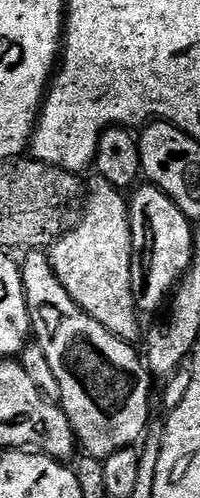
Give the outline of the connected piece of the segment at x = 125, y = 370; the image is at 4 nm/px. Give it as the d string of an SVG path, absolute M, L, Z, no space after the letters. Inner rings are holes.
M41 261L41 263L29 263L24 264L21 267L21 279L25 283L25 300L29 306L29 322L31 324L32 334L35 336L35 343L42 347L43 352L47 357L47 365L51 365L51 370L55 375L55 380L59 383L59 389L61 390L61 397L59 406L65 415L69 419L69 423L73 426L74 436L85 446L85 451L89 455L94 455L97 461L104 461L108 455L115 453L119 449L124 447L134 446L146 434L147 428L151 422L151 416L149 416L149 383L151 384L151 376L143 362L142 356L139 354L132 342L126 341L113 334L112 331L108 331L99 321L95 321L95 317L91 317L81 306L69 296L67 289L63 289L61 282L57 280L57 275L53 272L53 267L48 261ZM113 375L113 399L109 395L105 395L105 382L108 381Z

